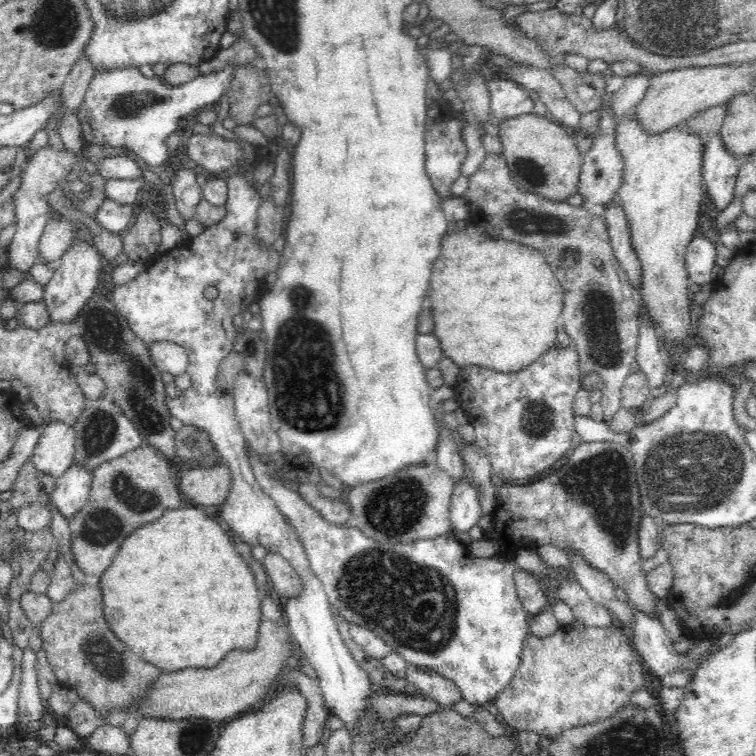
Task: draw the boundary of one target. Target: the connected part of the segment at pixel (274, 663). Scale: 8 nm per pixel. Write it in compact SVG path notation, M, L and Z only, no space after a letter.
M262 619L256 648L251 651L235 650L214 668L186 668L180 672L164 672L136 701L112 709L96 709L91 701L82 697L70 706L68 724L80 738L88 738L99 726L124 726L128 718L138 720L156 718L182 720L204 717L223 722L249 712L273 691L279 674L290 667L294 639L288 621L284 624Z

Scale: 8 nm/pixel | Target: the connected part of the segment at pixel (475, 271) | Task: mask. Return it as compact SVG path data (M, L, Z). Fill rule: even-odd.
M468 224L464 230L451 227L441 240L440 256L432 263L426 306L433 315L433 333L444 356L458 368L484 365L496 372L516 372L533 364L550 346L558 346L557 329L563 326L564 291L544 255L535 248L491 237Z

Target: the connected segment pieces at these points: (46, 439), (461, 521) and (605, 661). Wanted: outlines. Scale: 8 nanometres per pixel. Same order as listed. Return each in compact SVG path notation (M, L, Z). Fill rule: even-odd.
M52 419L41 426L41 435L32 457L35 468L58 478L73 465L75 450L73 425Z
M465 476L455 483L449 515L451 530L460 533L468 533L482 515L478 491Z
M575 619L560 625L560 628L552 634L552 636L546 636L546 638L540 638L530 634L527 636L527 640L522 648L522 660L519 664L516 674L513 676L511 683L508 684L504 691L494 698L494 703L498 709L499 718L502 718L502 723L510 724L512 728L516 728L518 731L534 731L540 735L543 742L552 740L563 729L572 728L575 725L590 724L598 719L604 717L611 717L617 709L622 708L625 704L630 704L630 697L637 689L644 689L644 672L642 672L642 665L638 663L640 658L632 647L631 637L622 626L610 625L608 627L589 627L585 624L577 622Z

